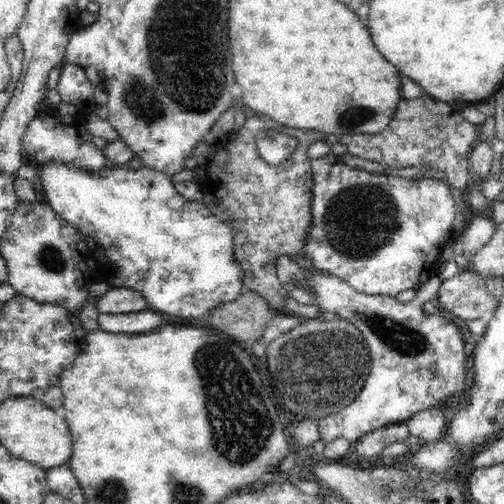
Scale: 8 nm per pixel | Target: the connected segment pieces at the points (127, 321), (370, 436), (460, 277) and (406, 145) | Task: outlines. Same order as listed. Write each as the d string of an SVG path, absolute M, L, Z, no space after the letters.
M152 310L129 312L126 314L99 314L98 325L103 332L145 333L160 328L162 318Z
M398 423L365 434L362 438L355 441L354 445L359 456L365 456L367 459L370 458L370 462L372 462L377 460L378 454L386 446L402 442L409 436L408 425L406 423Z
M469 270L460 272L453 278L450 278L450 280L441 282L441 286L433 301L440 310L444 307L462 321L478 320L478 318L489 319L499 308L500 300L489 294L485 287L485 279L476 273L472 274Z
M424 95L419 98L402 100L396 108L394 119L382 132L378 132L376 135L340 135L338 142L344 144L350 154L386 164L388 168L429 166L431 169L443 171L447 177L446 184L454 186L454 190L460 190L460 194L466 197L474 181L469 172L468 154L479 137L480 127L464 119L461 111L456 110L452 103L438 101Z

